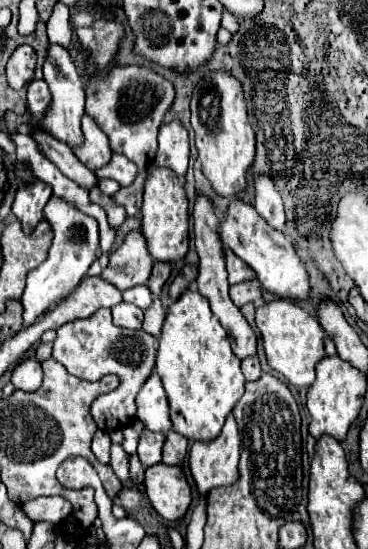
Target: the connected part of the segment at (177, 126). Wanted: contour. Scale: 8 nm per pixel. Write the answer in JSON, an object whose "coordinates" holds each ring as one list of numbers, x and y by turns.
{"coordinates":[[174,119,160,127,158,135,158,153,154,163,158,167,172,169,178,177,186,175,188,169,188,157,190,157,190,141,188,131,182,125,182,121]]}

